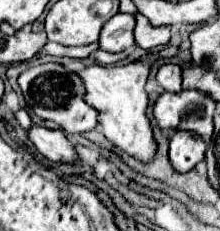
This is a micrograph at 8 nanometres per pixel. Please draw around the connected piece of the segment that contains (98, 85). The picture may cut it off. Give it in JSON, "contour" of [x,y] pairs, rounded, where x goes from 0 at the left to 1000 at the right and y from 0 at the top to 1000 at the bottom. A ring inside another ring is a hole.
{"contour":[[[759,195],[732,221],[705,221],[686,247],[623,264],[623,273],[586,273],[586,281],[395,281],[359,307],[341,307],[341,325],[368,333],[368,351],[386,359],[386,446],[405,446],[423,472],[441,472],[450,489],[450,550],[468,567],[468,584],[532,628],[541,645],[559,645],[568,662],[605,671],[632,697],[686,697],[705,671],[705,610],[695,610],[695,558],[668,506],[668,394],[659,394],[659,359],[686,307],[686,281],[714,264],[768,264],[805,247],[805,203]]]}

